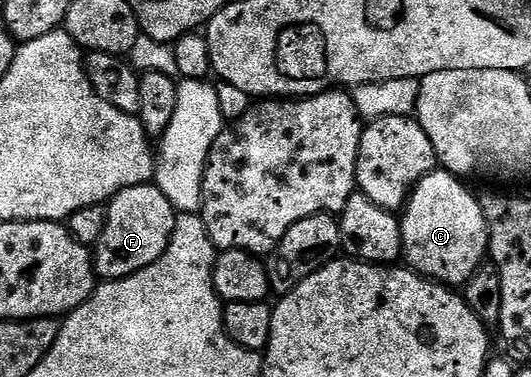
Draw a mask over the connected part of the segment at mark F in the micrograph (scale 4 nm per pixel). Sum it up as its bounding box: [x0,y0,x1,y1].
[93,185,177,281]

